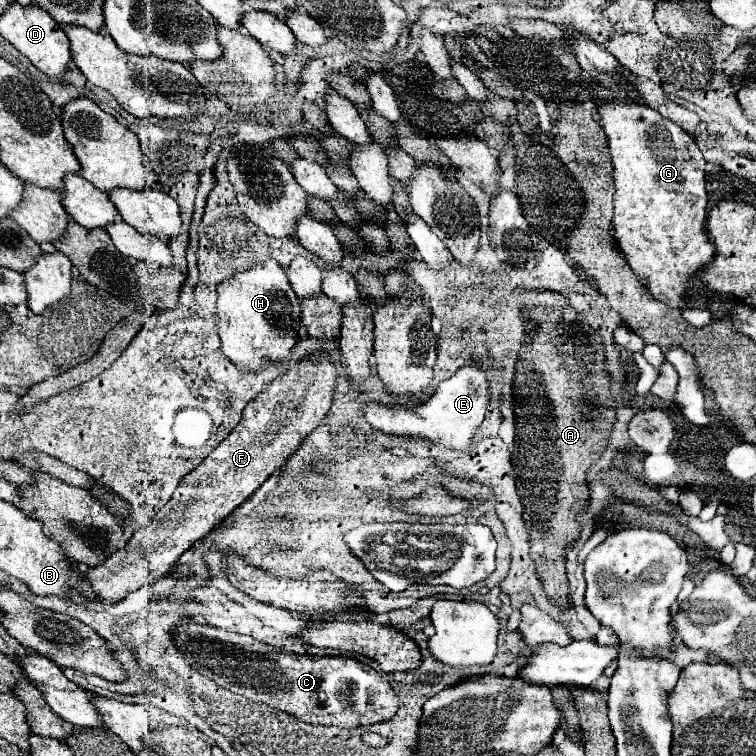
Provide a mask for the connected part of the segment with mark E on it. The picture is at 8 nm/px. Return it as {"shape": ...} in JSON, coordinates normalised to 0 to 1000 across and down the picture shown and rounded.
{"shape":[[[622,481],[622,484],[608,487],[598,500],[587,503],[574,516],[571,526],[563,534],[561,553],[540,540],[511,540],[503,534],[487,534],[487,537],[479,537],[479,542],[484,545],[489,563],[503,569],[505,574],[532,579],[548,587],[563,585],[563,587],[587,590],[595,595],[616,595],[624,587],[624,579],[640,556],[646,521],[648,519],[646,519],[646,508],[643,508],[643,497],[638,487]]]}

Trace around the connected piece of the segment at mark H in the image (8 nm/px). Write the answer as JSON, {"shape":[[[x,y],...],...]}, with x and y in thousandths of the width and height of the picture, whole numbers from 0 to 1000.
{"shape":[[[352,344],[349,349],[339,349],[325,360],[315,360],[307,368],[296,370],[288,378],[288,439],[294,450],[294,466],[312,481],[320,492],[341,492],[349,484],[357,484],[362,476],[381,476],[386,460],[394,455],[397,444],[397,397],[386,386],[378,360],[362,347]]]}

